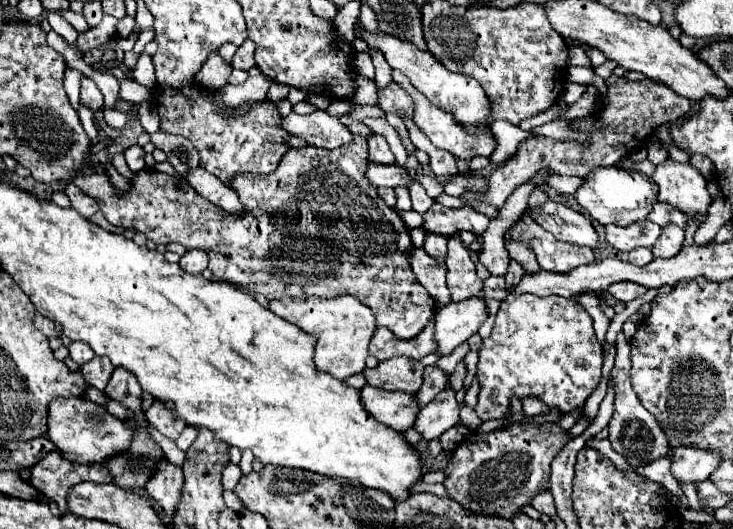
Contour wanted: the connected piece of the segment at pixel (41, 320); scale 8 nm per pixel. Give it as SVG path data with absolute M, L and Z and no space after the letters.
M37 314L37 316L35 316L35 326L37 326L45 336L49 336L49 338L59 336L59 332L55 330L55 324L53 324L49 318L41 316L41 314Z

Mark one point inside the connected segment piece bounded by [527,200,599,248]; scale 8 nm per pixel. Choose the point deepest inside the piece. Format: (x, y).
(566, 224)

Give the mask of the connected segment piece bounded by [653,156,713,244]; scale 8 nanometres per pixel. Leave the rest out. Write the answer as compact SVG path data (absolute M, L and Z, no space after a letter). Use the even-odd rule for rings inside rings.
M669 156L665 162L657 164L655 174L653 174L653 182L659 186L659 192L657 192L657 200L659 202L667 202L673 208L683 210L691 220L695 220L695 222L689 222L687 228L685 228L685 244L693 244L693 234L695 234L699 222L707 216L707 208L713 202L713 198L705 190L707 180L701 176L701 172L691 162L675 162Z

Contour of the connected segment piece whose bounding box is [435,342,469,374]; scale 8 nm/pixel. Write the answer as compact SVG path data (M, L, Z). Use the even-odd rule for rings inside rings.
M463 342L463 344L461 344L461 346L457 346L457 348L455 348L455 350L453 350L449 356L439 358L435 366L443 368L447 374L453 374L453 372L455 372L455 368L457 368L457 364L459 364L459 362L465 358L467 350L469 350L469 344L467 344L467 342Z

